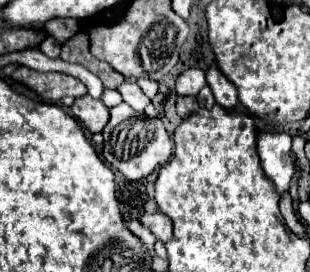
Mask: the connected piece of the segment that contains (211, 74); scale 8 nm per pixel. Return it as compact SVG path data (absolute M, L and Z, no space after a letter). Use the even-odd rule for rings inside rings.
M211 66L207 70L207 84L213 90L215 102L221 108L235 108L237 106L237 90L233 88L233 84L219 72L217 66Z

